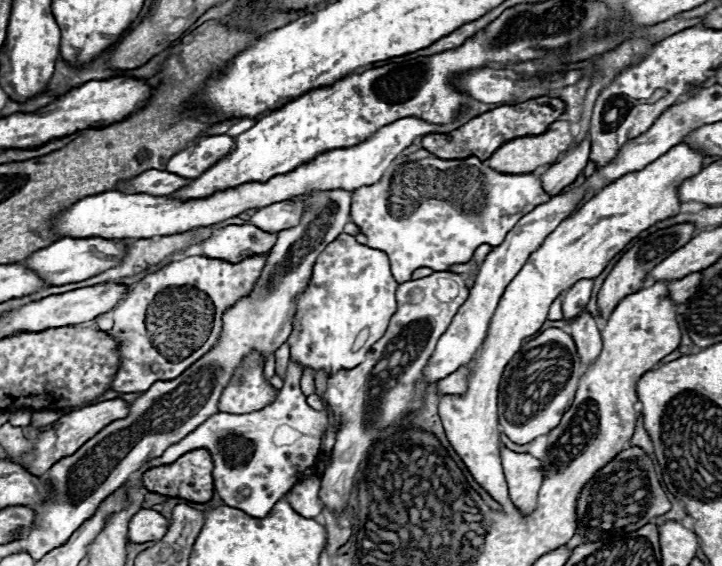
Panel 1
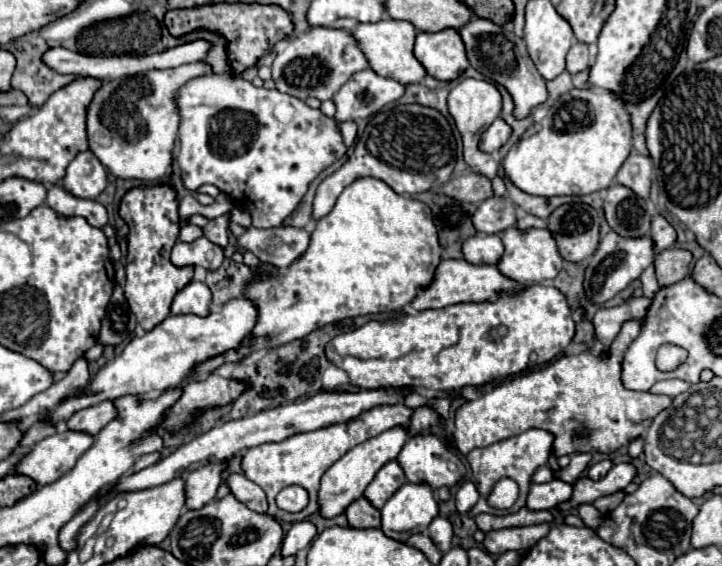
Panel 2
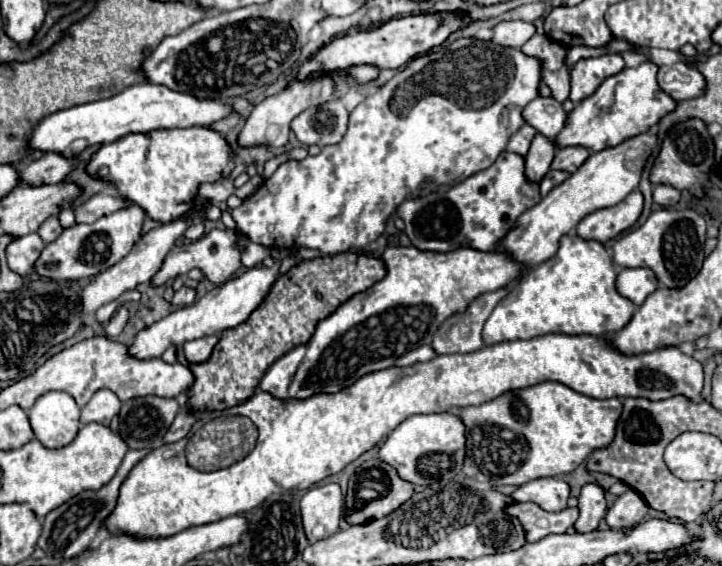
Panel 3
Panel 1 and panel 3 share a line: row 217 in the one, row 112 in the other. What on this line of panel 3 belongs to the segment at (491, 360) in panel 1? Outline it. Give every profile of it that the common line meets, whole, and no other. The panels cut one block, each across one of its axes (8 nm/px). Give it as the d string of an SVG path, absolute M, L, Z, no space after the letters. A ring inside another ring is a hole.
M650 60L636 68L624 68L622 72L606 78L602 86L586 100L582 100L570 114L566 128L558 134L556 146L584 146L598 152L606 146L616 146L626 138L644 134L658 124L666 114L674 112L678 102L670 98L658 86L658 66Z

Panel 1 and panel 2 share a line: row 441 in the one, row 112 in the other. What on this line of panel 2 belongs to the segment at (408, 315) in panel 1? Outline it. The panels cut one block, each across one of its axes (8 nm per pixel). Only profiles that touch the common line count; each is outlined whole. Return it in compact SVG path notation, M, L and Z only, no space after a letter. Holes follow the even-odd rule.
M374 70L356 72L334 96L336 104L336 120L338 122L354 122L360 118L368 118L380 112L382 106L396 102L406 92L406 86L392 80L382 78Z

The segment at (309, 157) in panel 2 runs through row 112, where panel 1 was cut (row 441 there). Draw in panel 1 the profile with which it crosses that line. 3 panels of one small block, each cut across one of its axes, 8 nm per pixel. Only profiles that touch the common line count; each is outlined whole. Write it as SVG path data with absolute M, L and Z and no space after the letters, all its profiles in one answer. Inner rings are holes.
M294 360L288 362L284 386L278 390L276 402L270 406L250 412L250 414L228 414L218 412L202 422L194 432L190 432L182 442L170 446L162 458L148 462L142 470L134 472L126 486L142 488L142 474L150 466L162 466L166 462L174 462L186 454L186 450L204 448L210 452L214 462L214 486L226 506L244 510L254 518L264 518L272 506L296 484L304 478L306 468L312 468L316 456L320 452L322 436L328 428L334 432L340 430L342 422L334 414L326 410L314 410L306 404L306 394L300 390L302 366Z

